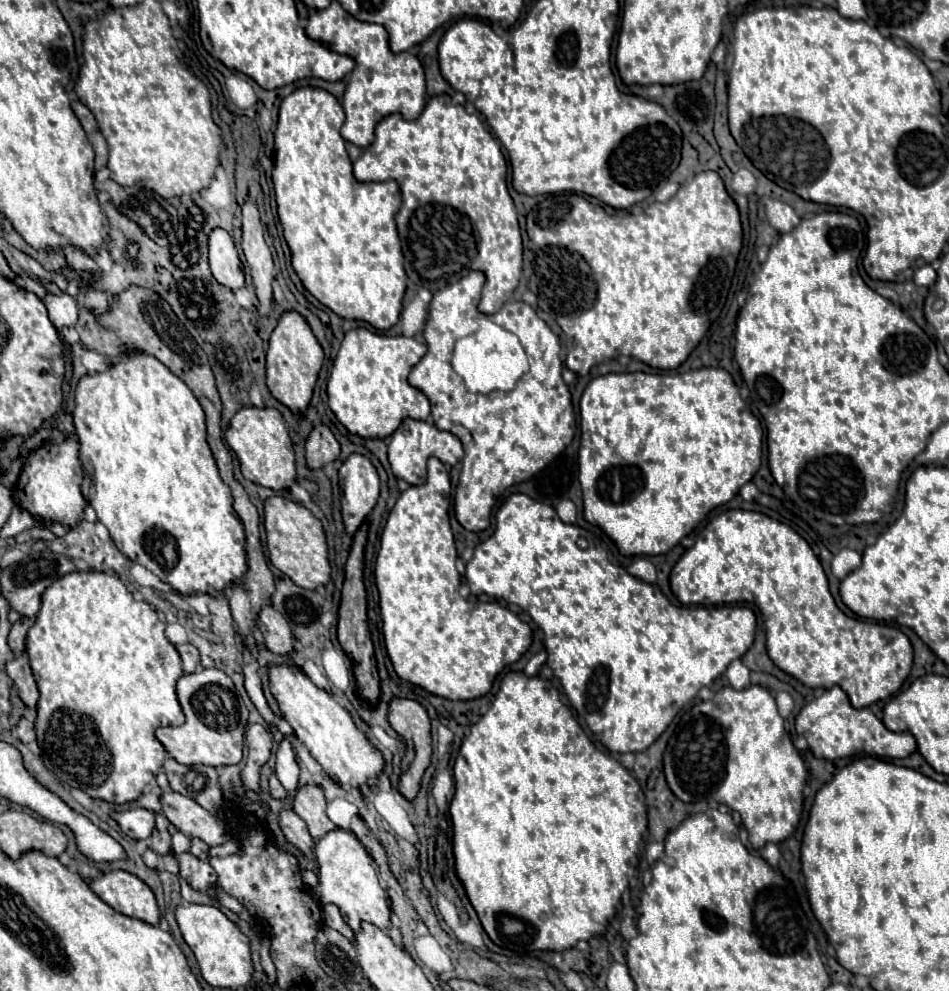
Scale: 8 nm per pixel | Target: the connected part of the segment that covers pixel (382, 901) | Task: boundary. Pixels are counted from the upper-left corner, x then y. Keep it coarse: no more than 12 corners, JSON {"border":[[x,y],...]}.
{"border":[[333,829],[315,841],[321,903],[343,921],[389,927],[391,909],[361,841]]}

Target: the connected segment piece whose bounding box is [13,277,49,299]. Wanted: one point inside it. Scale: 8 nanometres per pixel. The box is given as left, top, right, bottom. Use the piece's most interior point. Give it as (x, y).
(31, 285)

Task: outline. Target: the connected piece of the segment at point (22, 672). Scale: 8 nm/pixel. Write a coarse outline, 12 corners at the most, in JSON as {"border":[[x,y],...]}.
{"border":[[27,653],[7,663],[19,699],[37,715],[39,691]]}

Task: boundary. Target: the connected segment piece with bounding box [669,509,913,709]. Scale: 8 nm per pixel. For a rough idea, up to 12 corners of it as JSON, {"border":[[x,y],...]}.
{"border":[[767,515],[713,517],[675,563],[683,605],[755,605],[771,661],[855,709],[913,647],[843,615],[809,543]]}

